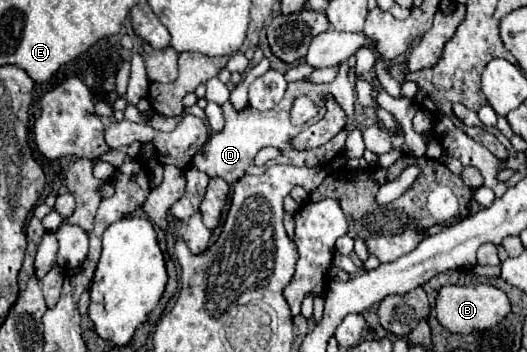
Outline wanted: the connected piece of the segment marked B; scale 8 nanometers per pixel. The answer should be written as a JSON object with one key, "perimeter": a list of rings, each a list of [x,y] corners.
{"perimeter":[[[444,286],[436,298],[436,314],[440,324],[450,332],[472,334],[496,326],[510,312],[510,300],[502,290],[492,286]]]}

